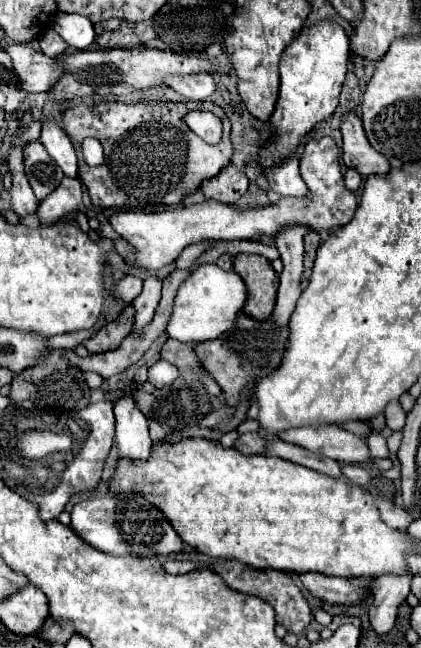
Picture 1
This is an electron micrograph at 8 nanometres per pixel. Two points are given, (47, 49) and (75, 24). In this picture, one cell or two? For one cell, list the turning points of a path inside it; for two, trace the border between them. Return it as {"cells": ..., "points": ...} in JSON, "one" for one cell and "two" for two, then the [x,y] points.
{"cells":"two","points":[[48,27],[52,28],[56,33],[58,33],[58,35],[60,35],[60,37],[64,39],[65,44],[68,44],[69,46]]}

